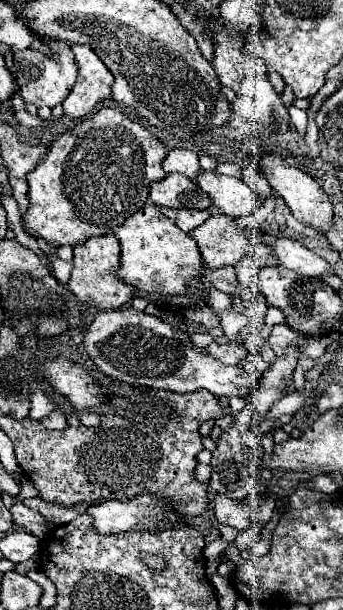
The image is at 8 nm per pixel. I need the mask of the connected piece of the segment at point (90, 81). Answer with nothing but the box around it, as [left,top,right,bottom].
[62,44,114,120]

